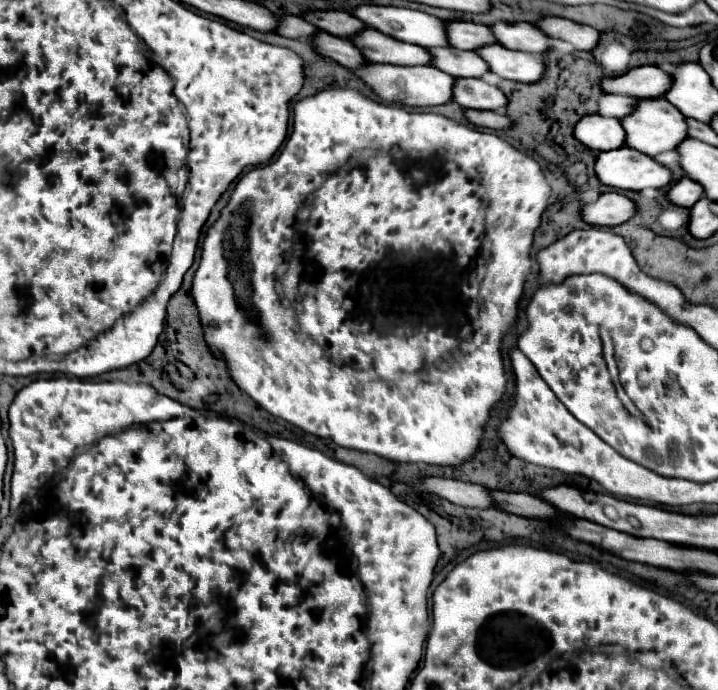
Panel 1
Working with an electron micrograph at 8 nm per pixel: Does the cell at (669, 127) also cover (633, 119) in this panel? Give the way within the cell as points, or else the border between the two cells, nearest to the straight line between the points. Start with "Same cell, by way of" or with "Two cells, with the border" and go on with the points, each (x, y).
Same cell, by way of (648, 129)

